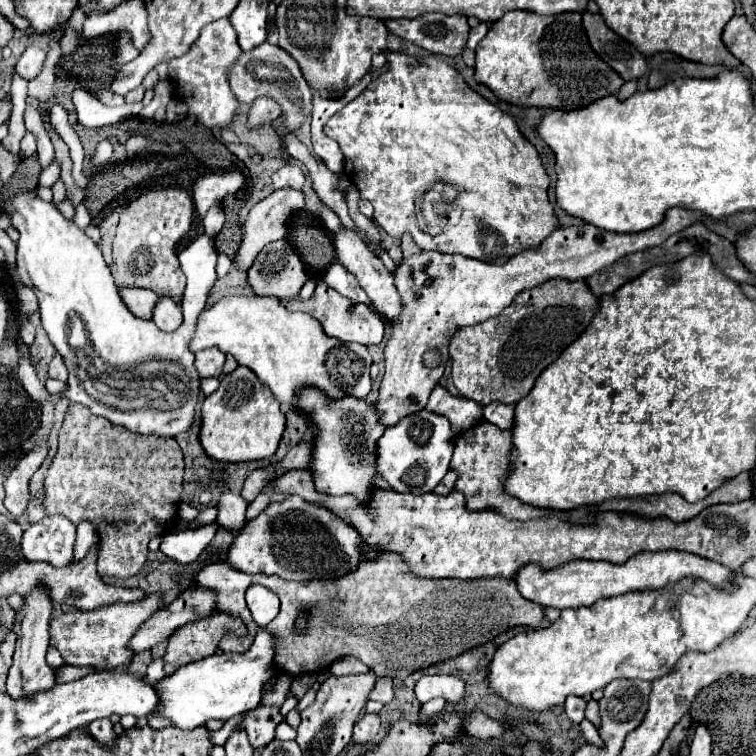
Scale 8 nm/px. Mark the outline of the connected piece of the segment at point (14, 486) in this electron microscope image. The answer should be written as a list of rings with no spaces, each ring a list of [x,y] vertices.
[[[47,443],[35,445],[33,451],[29,451],[17,463],[17,467],[11,471],[11,475],[5,479],[5,499],[3,499],[3,503],[5,503],[5,509],[13,517],[21,517],[23,511],[27,509],[27,503],[31,499],[29,479],[41,467],[45,457],[47,457]]]

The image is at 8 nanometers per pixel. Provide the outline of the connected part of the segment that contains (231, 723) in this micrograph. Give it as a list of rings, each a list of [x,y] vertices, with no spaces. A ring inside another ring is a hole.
[[[235,715],[235,717],[231,717],[231,719],[223,725],[223,729],[219,729],[219,731],[209,731],[209,741],[211,741],[213,745],[225,745],[227,737],[231,735],[231,731],[235,729],[235,725],[239,723],[241,717],[243,717],[243,715]]]

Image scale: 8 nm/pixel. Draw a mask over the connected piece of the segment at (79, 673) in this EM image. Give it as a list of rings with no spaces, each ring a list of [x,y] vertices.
[[[63,665],[61,671],[59,671],[59,675],[57,675],[57,681],[59,681],[59,683],[75,681],[75,679],[79,679],[79,677],[83,677],[83,675],[91,673],[91,671],[93,671],[93,669],[75,669],[73,665]]]

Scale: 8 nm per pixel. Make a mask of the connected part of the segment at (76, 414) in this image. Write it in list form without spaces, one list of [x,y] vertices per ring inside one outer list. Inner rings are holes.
[[[71,403],[59,432],[55,459],[45,477],[45,507],[49,515],[65,515],[75,525],[83,519],[91,521],[101,537],[99,575],[127,579],[143,569],[149,539],[163,533],[163,525],[165,531],[175,525],[181,485],[183,453],[175,439],[131,433],[111,425],[105,417],[95,417],[89,407]]]

